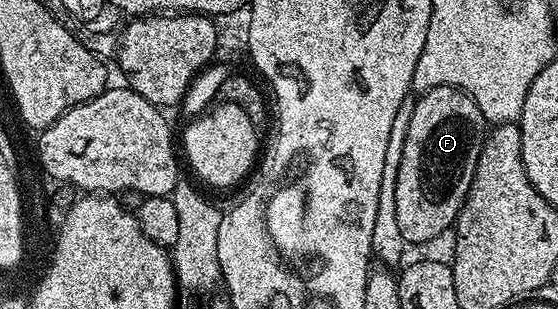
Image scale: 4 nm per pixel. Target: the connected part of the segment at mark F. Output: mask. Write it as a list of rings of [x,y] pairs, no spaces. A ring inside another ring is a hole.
[[[437,87],[436,89],[428,89],[421,92],[414,99],[414,112],[412,113],[412,121],[408,121],[408,137],[404,137],[404,153],[400,157],[400,173],[396,177],[396,218],[399,221],[400,233],[403,234],[405,242],[412,243],[430,243],[437,235],[442,235],[451,230],[458,221],[458,214],[464,205],[464,201],[468,197],[468,189],[472,185],[472,177],[476,173],[476,165],[480,157],[480,149],[482,143],[486,140],[486,132],[488,124],[486,118],[480,113],[480,109],[476,105],[476,101],[472,101],[472,97],[458,87]]]

